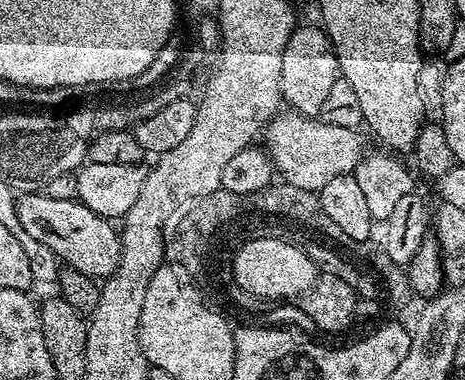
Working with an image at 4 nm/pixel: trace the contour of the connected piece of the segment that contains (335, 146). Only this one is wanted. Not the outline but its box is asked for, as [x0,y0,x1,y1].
[263,112,367,192]

